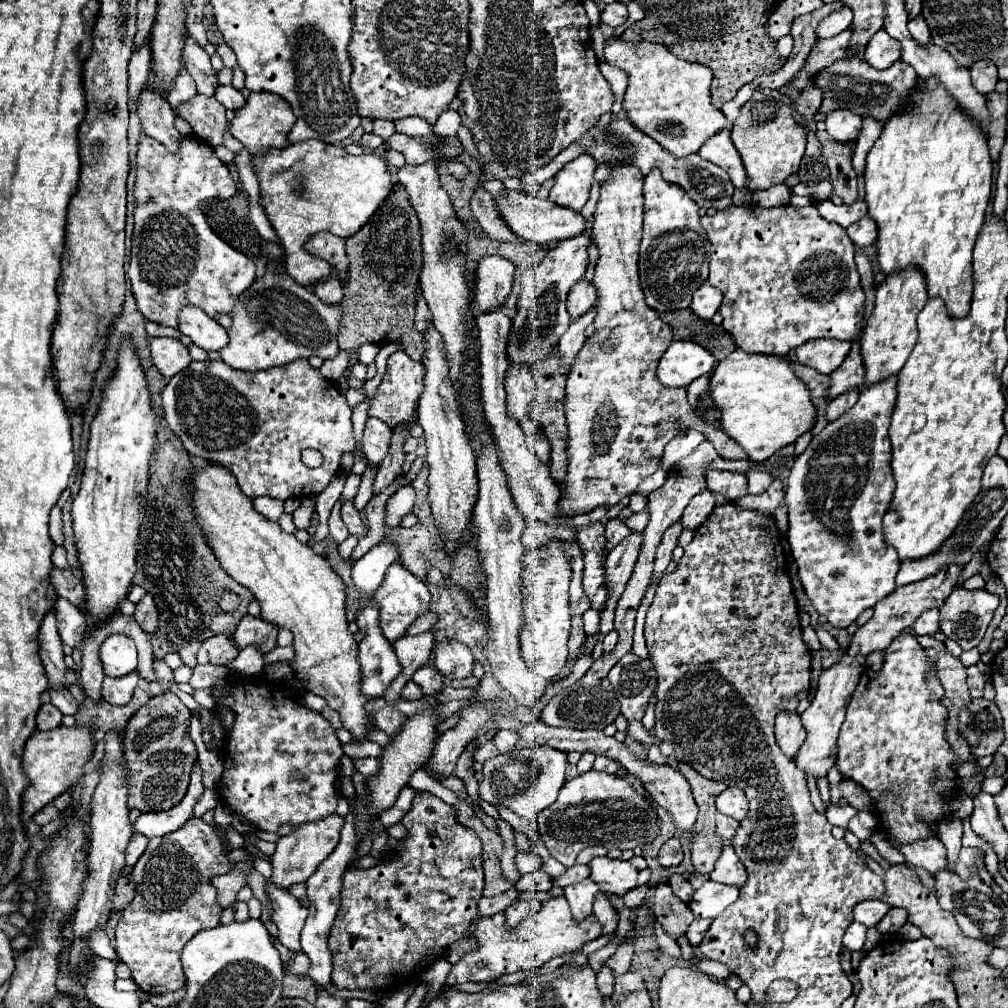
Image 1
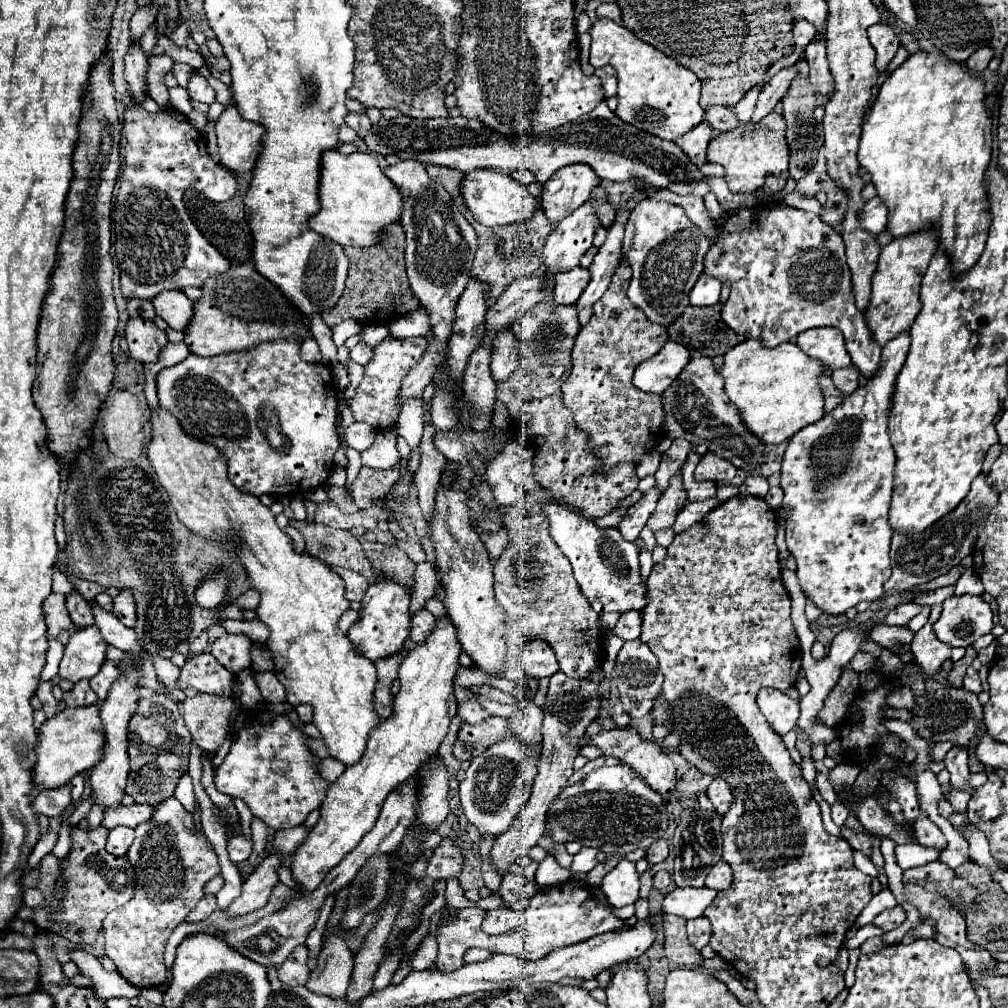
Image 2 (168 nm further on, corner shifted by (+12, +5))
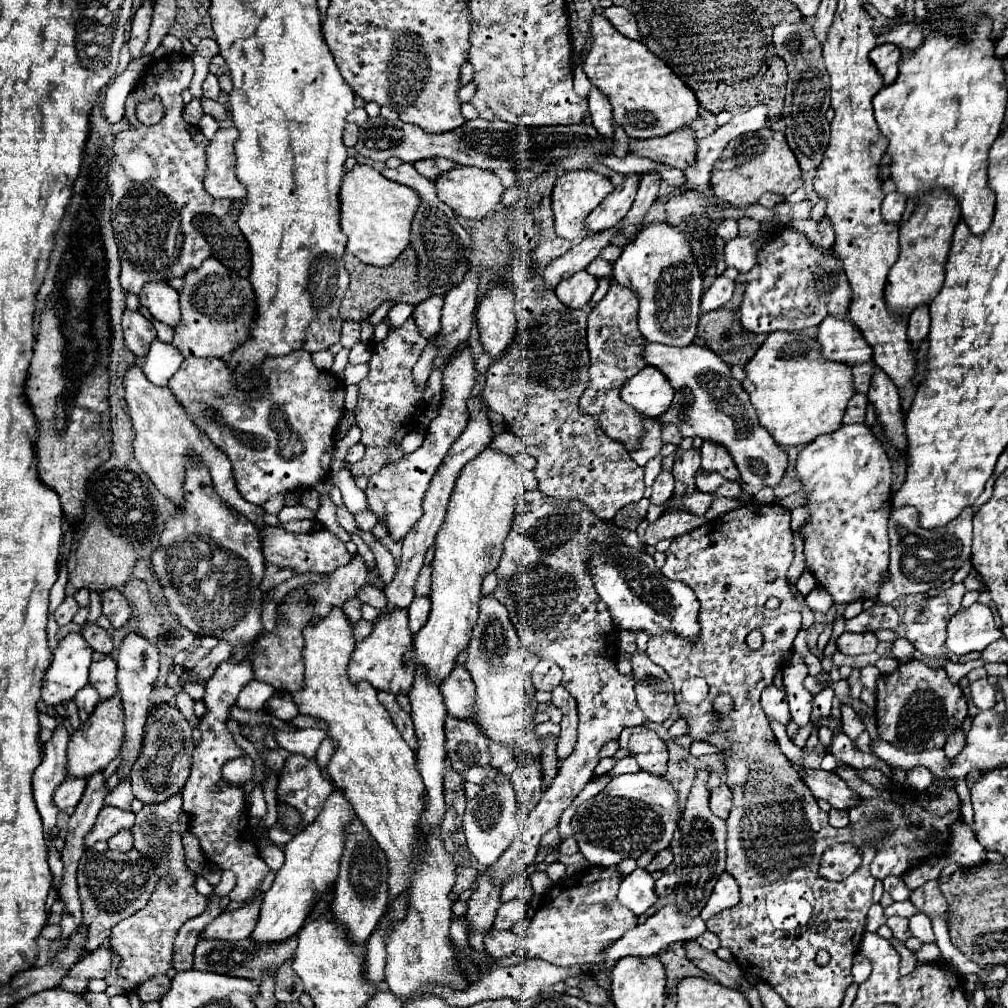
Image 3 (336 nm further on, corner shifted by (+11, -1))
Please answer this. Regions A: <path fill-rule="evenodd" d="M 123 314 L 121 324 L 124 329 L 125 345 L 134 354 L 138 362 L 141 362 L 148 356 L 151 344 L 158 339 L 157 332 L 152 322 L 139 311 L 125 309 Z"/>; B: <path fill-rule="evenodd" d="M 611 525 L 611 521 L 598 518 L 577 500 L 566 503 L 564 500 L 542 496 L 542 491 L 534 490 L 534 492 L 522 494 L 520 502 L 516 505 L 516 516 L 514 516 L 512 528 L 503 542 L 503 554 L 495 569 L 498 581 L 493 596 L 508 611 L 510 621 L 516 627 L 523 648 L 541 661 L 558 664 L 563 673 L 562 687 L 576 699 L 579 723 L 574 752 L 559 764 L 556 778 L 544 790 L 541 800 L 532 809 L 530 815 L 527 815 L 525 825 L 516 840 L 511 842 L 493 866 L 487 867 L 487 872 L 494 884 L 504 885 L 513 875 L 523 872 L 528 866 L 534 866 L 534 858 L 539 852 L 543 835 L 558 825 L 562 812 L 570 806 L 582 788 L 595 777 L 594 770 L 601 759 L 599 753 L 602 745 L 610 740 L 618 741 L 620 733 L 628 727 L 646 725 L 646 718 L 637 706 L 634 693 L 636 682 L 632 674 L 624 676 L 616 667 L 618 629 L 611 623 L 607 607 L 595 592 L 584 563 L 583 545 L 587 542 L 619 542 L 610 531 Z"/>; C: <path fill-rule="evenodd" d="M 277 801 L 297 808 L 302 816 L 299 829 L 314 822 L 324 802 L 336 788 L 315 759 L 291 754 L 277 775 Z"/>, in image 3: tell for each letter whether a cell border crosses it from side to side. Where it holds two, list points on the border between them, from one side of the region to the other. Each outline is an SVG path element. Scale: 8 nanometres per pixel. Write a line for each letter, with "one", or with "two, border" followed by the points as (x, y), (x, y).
A: one
B: one
C: one

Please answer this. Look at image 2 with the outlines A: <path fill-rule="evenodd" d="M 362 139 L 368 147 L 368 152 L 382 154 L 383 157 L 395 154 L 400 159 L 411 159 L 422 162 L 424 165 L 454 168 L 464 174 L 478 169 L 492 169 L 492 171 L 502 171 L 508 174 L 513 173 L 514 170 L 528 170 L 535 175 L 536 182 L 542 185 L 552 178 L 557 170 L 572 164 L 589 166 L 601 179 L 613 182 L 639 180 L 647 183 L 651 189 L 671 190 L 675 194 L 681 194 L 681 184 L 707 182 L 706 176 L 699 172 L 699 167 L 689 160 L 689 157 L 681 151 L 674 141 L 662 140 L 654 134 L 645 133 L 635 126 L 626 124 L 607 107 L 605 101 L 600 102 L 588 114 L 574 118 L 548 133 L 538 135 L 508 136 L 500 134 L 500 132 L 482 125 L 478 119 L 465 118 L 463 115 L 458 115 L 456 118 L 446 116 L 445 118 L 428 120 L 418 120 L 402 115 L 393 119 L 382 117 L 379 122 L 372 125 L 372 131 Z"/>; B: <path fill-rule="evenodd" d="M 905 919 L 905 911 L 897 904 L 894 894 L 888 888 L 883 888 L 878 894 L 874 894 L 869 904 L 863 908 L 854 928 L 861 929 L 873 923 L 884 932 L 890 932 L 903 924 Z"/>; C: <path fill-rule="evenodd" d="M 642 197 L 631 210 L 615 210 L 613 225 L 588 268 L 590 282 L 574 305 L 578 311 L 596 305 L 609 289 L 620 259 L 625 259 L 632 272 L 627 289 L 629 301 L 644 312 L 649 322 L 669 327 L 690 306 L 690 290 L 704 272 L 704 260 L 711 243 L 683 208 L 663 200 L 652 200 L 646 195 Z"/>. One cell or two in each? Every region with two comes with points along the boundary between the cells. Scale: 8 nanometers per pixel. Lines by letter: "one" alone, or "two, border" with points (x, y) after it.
A: one
B: two, border (897, 905), (881, 911), (872, 922)
C: two, border (631, 210), (625, 222), (623, 232), (622, 258)

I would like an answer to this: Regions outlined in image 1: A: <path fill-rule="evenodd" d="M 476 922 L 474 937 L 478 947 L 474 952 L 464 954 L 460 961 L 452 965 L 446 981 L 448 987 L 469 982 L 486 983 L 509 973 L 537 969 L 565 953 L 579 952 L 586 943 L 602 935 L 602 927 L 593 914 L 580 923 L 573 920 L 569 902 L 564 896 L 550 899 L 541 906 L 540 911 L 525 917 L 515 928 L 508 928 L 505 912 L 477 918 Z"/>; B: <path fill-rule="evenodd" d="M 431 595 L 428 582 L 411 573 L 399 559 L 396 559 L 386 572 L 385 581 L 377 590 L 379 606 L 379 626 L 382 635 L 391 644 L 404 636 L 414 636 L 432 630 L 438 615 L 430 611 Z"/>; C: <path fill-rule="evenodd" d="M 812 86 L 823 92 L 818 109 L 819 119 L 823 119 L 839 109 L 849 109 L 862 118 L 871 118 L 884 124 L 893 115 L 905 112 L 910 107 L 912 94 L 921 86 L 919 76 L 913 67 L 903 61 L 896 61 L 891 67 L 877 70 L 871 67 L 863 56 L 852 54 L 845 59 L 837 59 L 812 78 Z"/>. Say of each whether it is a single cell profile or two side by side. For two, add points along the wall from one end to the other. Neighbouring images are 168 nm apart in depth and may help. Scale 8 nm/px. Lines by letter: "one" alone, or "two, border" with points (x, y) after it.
A: one
B: two, border (429, 610), (419, 616), (405, 630), (406, 635)
C: one

